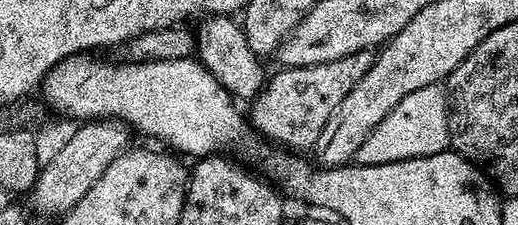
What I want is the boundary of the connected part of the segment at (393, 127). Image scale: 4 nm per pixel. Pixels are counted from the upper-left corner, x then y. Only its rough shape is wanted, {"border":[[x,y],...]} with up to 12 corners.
{"border":[[429,84],[396,102],[358,145],[360,164],[449,148],[446,94]]}

